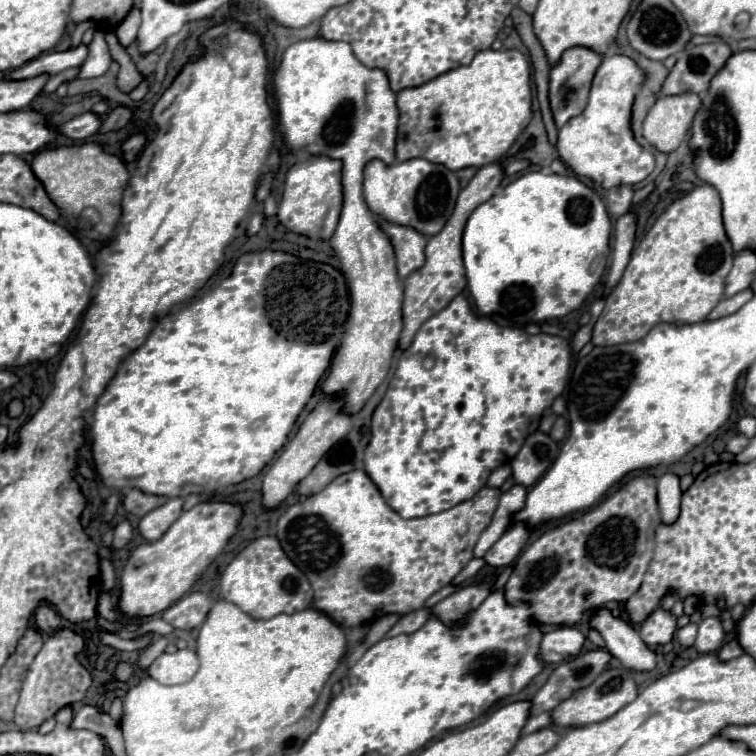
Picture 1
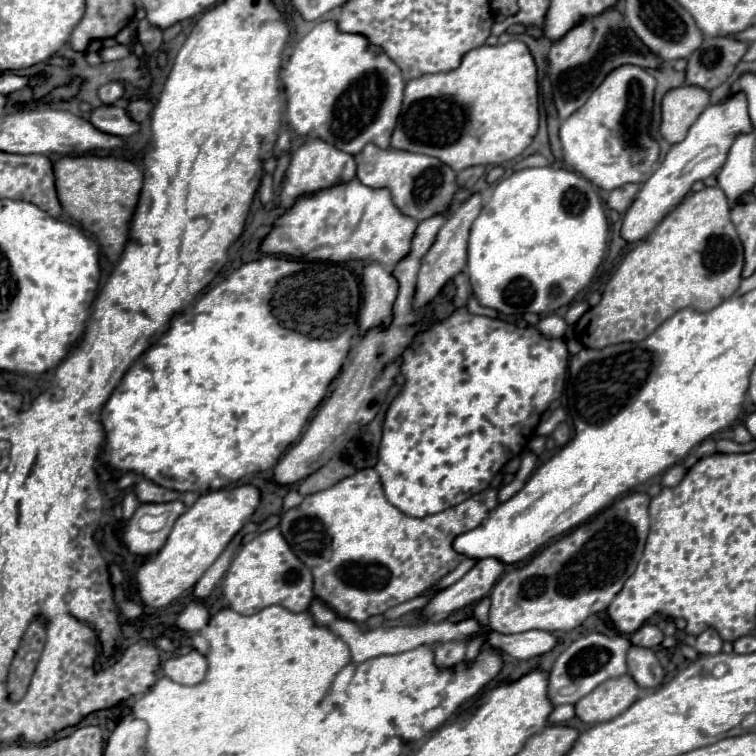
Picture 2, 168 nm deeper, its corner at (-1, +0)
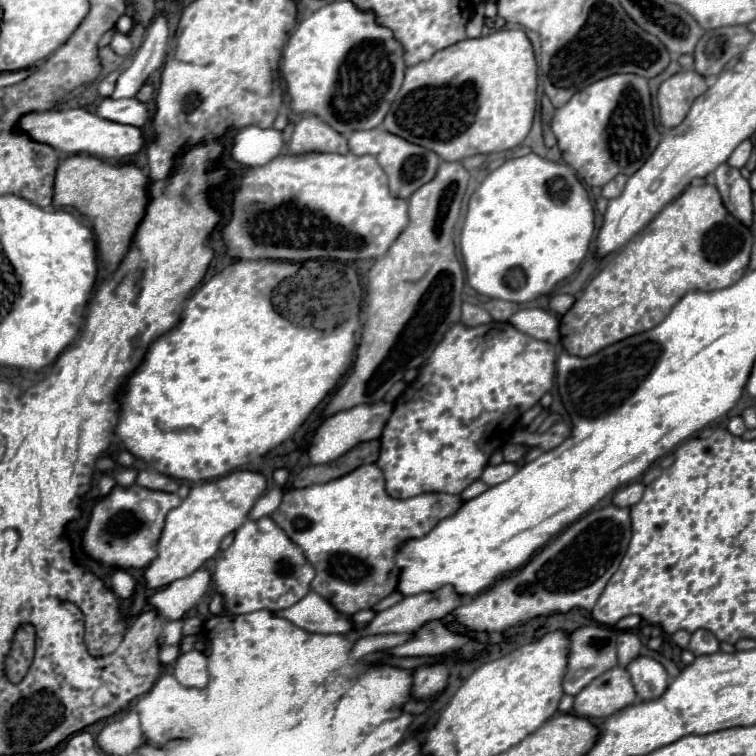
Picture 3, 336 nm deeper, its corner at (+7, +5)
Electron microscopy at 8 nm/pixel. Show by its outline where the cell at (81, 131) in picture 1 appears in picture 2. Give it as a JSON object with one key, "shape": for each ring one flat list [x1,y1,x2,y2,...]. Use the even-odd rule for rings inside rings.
{"shape":[[120,106,94,108,90,114,90,122,102,132,108,132,114,136,124,136,124,138,132,136,140,128,140,124,130,118,126,108,120,108]]}

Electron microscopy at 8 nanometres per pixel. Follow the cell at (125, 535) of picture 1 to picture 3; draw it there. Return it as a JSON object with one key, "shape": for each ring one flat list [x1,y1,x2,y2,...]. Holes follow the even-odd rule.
{"shape":[[122,469,116,475,116,483,120,487,130,487,130,485,134,485,134,481,136,481,136,469]]}

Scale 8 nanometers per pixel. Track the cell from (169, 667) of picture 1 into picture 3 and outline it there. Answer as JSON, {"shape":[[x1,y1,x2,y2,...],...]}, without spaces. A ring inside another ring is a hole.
{"shape":[[200,651,180,653,172,665,172,675,184,687,204,687,208,683,208,661,206,655]]}

